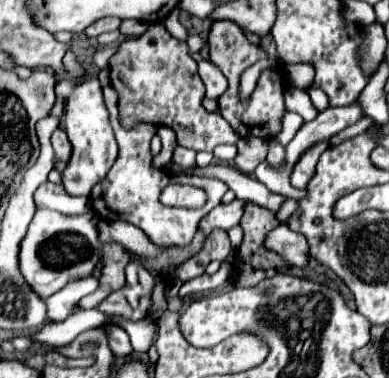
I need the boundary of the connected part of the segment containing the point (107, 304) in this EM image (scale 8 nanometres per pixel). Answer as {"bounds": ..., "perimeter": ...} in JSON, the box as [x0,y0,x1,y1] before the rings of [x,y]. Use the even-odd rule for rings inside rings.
{"bounds":[97,267,155,321],"perimeter":[[[125,267],[125,285],[103,299],[97,309],[111,317],[123,317],[131,321],[145,319],[151,309],[151,293],[155,279],[147,269]]]}

